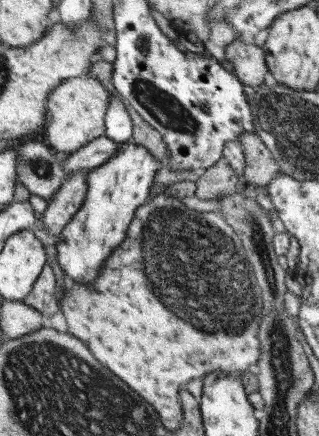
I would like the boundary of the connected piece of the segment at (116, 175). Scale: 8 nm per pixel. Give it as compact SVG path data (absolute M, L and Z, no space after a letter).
M131 141L119 145L120 149L116 150L113 158L87 173L81 205L52 241L59 267L74 283L87 285L95 281L105 259L123 241L137 207L148 199L155 172L162 167L143 147Z

